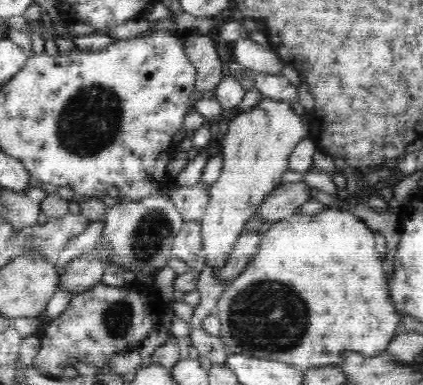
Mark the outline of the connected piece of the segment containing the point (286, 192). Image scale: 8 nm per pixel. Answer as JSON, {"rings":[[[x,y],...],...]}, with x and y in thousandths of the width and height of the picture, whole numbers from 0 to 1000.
{"rings":[[[714,470],[664,478],[624,514],[608,556],[631,579],[660,579],[707,553],[707,538],[730,522],[730,501],[735,483]]]}

